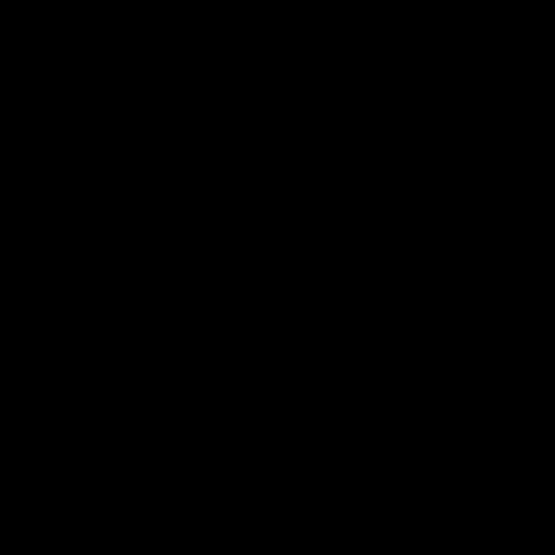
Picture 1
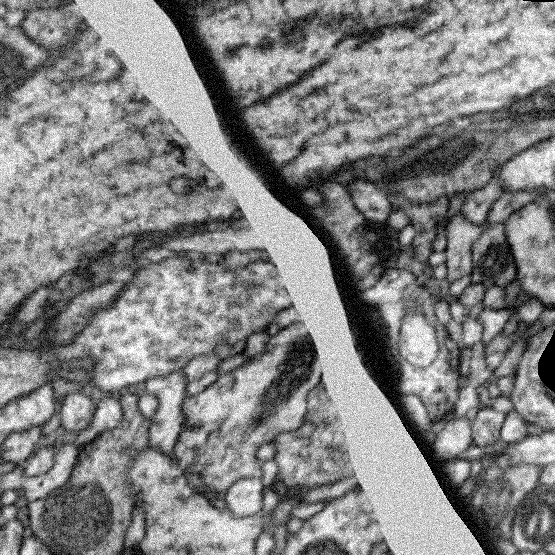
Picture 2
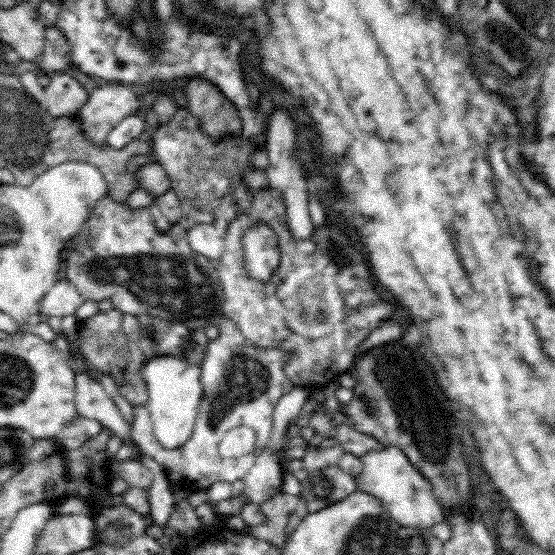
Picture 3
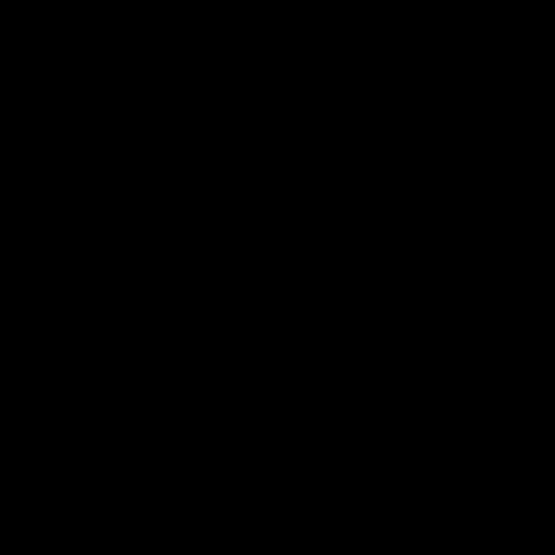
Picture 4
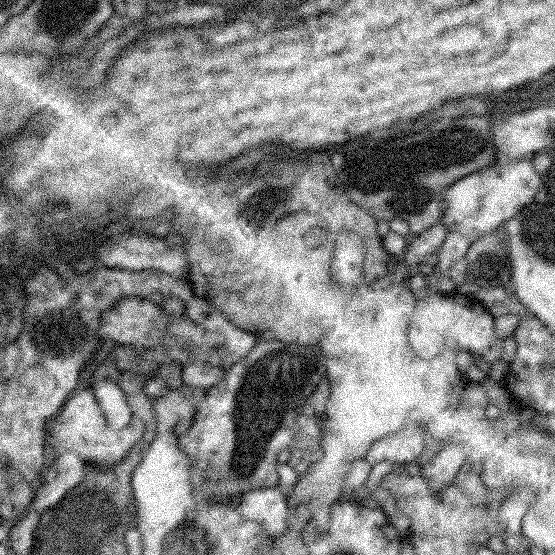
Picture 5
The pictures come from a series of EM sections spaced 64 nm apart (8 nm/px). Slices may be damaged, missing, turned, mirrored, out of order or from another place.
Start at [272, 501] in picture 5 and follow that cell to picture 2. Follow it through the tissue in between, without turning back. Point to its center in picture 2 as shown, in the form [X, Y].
[245, 496]

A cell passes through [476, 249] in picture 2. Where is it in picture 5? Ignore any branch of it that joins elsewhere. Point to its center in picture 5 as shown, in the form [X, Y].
[489, 259]

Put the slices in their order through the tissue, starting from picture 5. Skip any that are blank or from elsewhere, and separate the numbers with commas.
5, 3, 2

